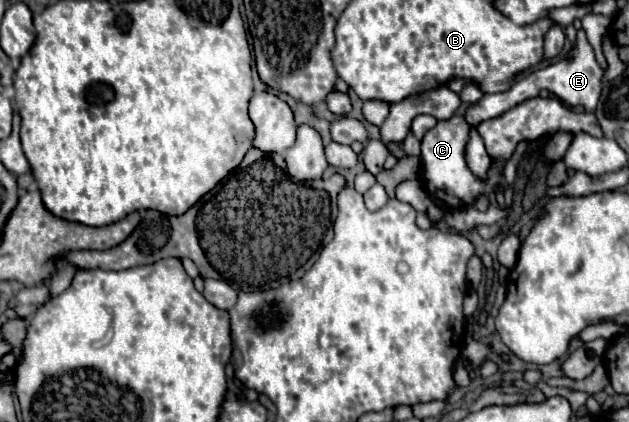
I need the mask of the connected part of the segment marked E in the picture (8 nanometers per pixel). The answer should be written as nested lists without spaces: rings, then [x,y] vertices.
[[[580,30],[580,32],[578,32],[576,48],[570,50],[568,58],[532,70],[530,74],[526,74],[524,78],[520,78],[518,82],[514,82],[512,88],[506,90],[506,92],[484,94],[484,98],[482,98],[476,106],[470,106],[470,108],[466,110],[466,120],[474,126],[474,124],[478,124],[478,122],[482,122],[482,120],[500,116],[500,114],[504,114],[506,110],[514,108],[516,104],[520,104],[520,102],[524,102],[524,100],[528,100],[528,98],[532,98],[532,96],[538,96],[538,92],[540,92],[542,88],[546,88],[546,90],[550,90],[552,94],[556,94],[556,96],[558,96],[564,104],[568,104],[568,106],[584,106],[586,112],[594,112],[594,108],[596,108],[596,104],[598,104],[598,98],[600,98],[602,74],[604,74],[604,70],[598,66],[598,62],[596,62],[596,58],[594,58],[592,46],[586,42],[584,30]]]

